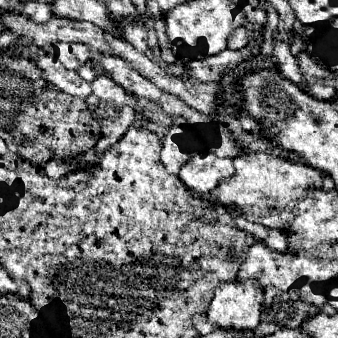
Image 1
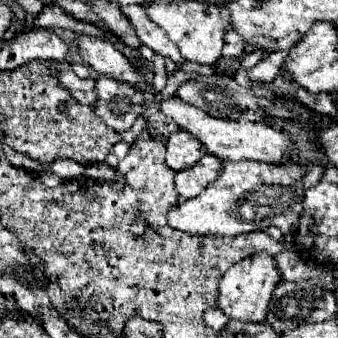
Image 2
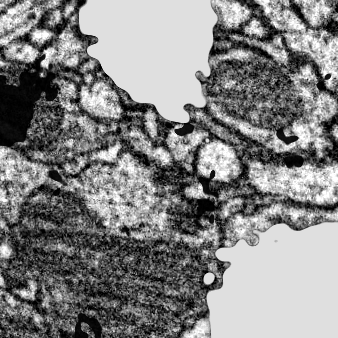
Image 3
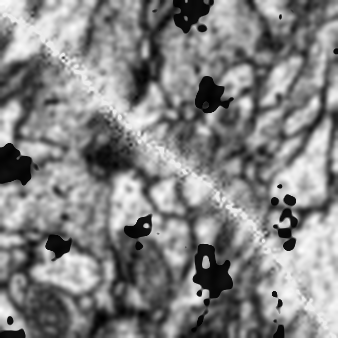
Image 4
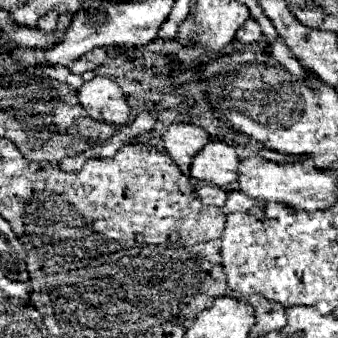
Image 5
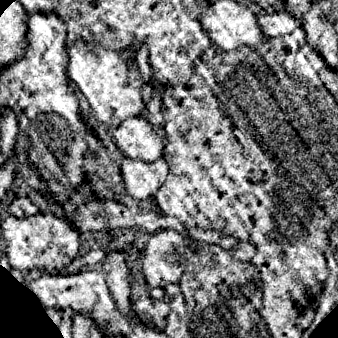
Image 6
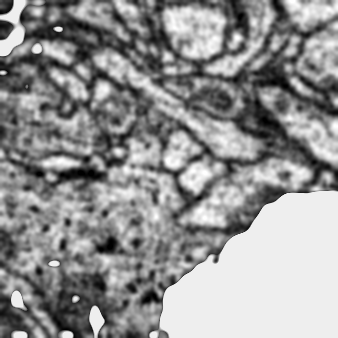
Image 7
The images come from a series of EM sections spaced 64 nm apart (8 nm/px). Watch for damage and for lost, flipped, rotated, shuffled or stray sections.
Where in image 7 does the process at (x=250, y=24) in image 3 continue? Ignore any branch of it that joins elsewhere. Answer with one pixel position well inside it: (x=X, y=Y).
(x=235, y=42)

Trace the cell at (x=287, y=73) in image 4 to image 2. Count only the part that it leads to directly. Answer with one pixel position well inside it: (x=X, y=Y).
(x=100, y=55)

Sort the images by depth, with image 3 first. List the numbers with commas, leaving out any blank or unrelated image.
3, 5, 6, 1, 7, 2, 4

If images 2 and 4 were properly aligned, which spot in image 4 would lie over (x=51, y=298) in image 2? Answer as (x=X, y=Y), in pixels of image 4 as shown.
(x=41, y=61)

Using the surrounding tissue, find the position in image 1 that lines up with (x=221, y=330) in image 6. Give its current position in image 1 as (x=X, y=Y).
(x=17, y=95)

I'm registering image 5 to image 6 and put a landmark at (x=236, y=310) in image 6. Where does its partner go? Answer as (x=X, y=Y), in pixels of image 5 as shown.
(x=21, y=119)

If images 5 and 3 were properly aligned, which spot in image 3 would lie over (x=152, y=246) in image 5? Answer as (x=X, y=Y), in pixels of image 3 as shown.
(x=152, y=246)

